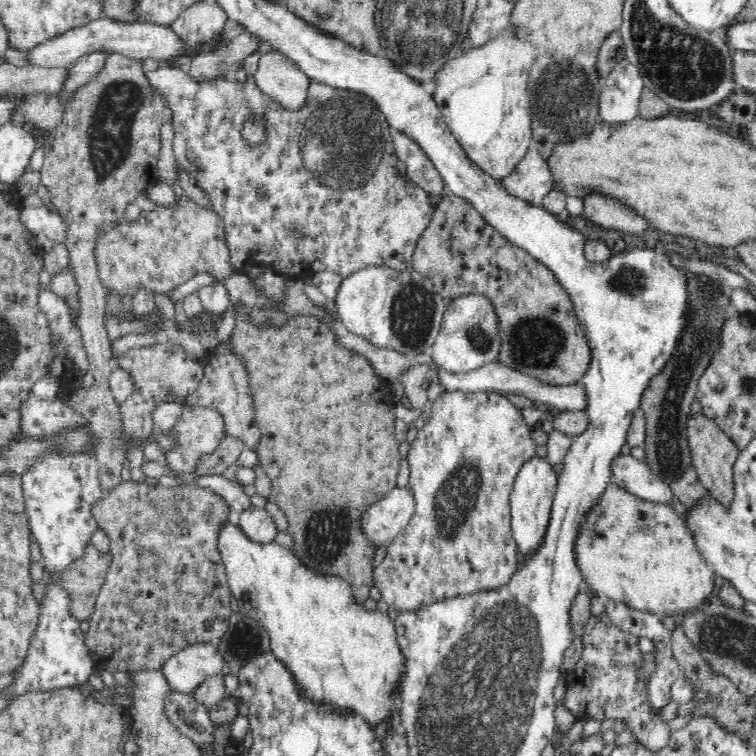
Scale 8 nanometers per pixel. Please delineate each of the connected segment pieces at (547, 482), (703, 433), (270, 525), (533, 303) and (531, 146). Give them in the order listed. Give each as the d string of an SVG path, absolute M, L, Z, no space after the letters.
M532 456L524 461L509 494L511 508L511 531L518 543L518 563L522 556L532 552L542 540L550 518L551 506L557 490L558 472L546 456Z
M696 406L687 416L686 436L698 478L708 492L717 496L725 505L728 505L733 496L733 488L731 488L732 465L740 449L722 428L697 409Z
M250 505L238 516L237 527L247 539L268 544L278 533L275 522L265 509Z
M447 192L437 204L430 223L418 238L413 255L413 269L430 279L436 291L444 298L453 299L476 293L490 299L496 313L500 337L497 361L506 365L506 368L534 377L534 380L550 387L576 384L588 372L592 362L592 349L567 290L549 268L505 238L465 199Z
M533 139L528 144L526 154L514 165L512 172L498 182L506 193L536 207L543 207L545 196L555 190L554 178Z

